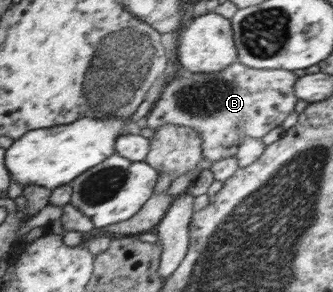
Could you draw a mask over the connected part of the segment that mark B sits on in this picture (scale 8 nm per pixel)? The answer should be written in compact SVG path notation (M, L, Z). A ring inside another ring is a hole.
M237 62L219 73L193 73L182 68L170 79L167 79L158 91L155 102L147 117L146 125L152 131L166 127L166 125L180 125L194 129L203 138L203 154L210 162L237 155L239 145L244 135L252 138L262 138L268 132L280 126L286 115L294 109L296 95L295 82L298 77L284 69L254 69Z

